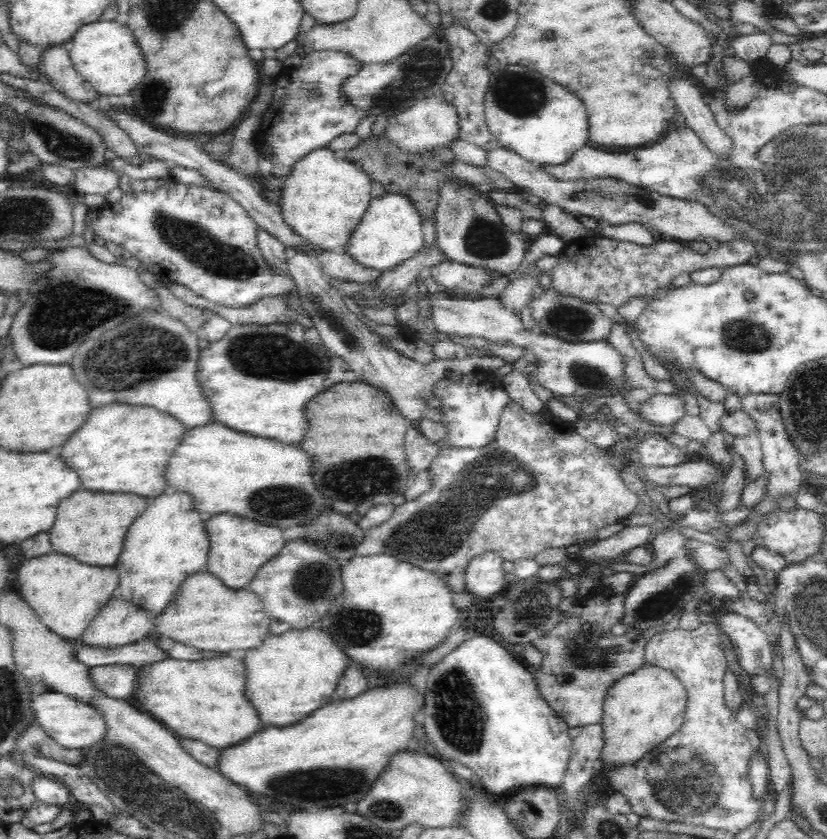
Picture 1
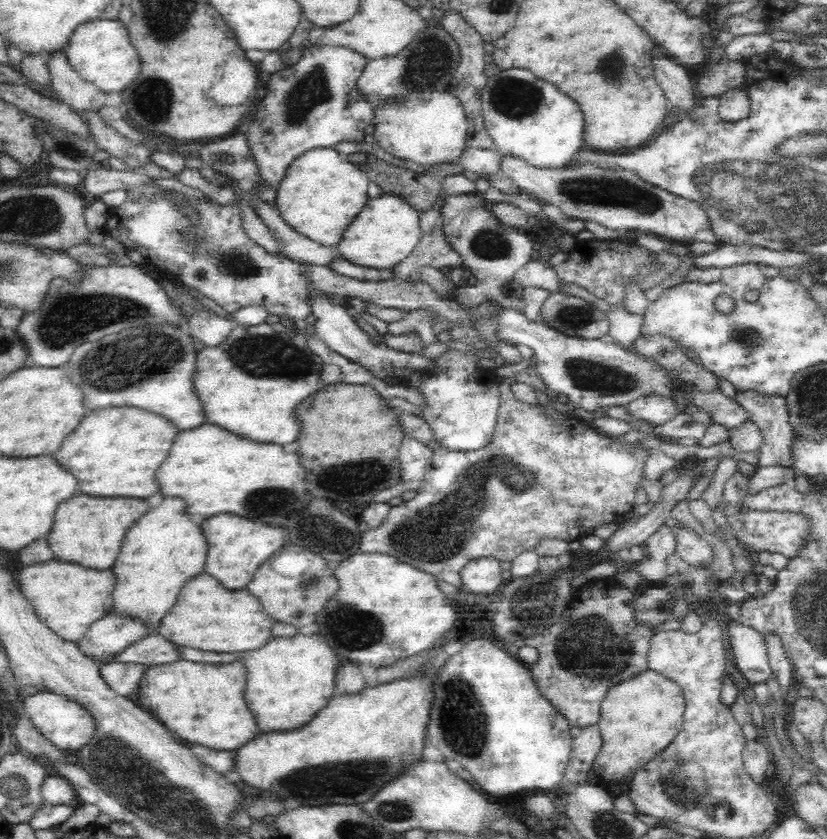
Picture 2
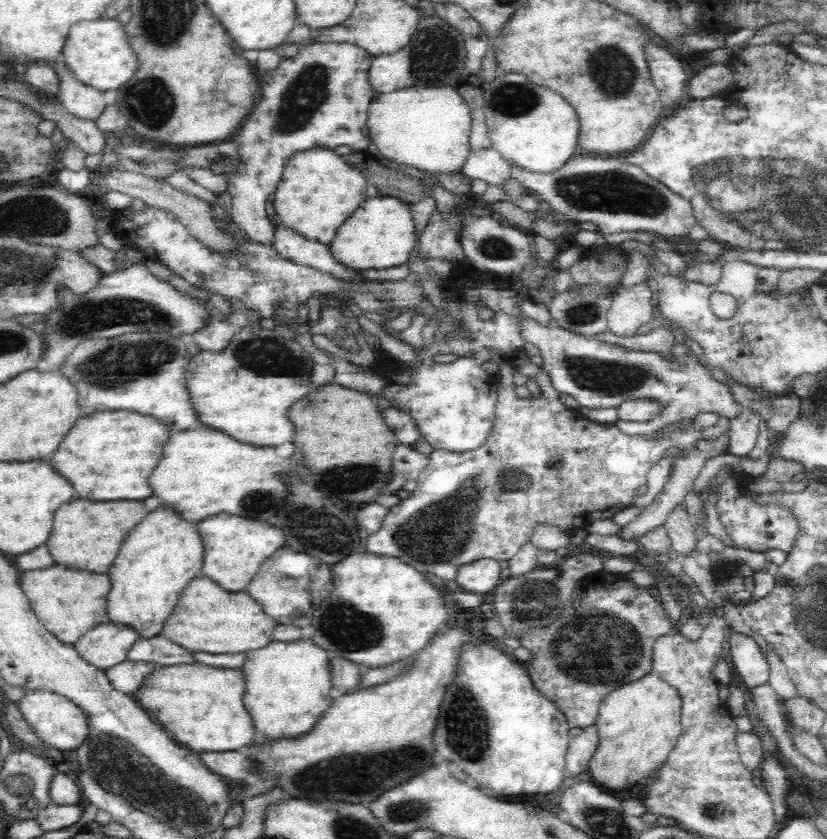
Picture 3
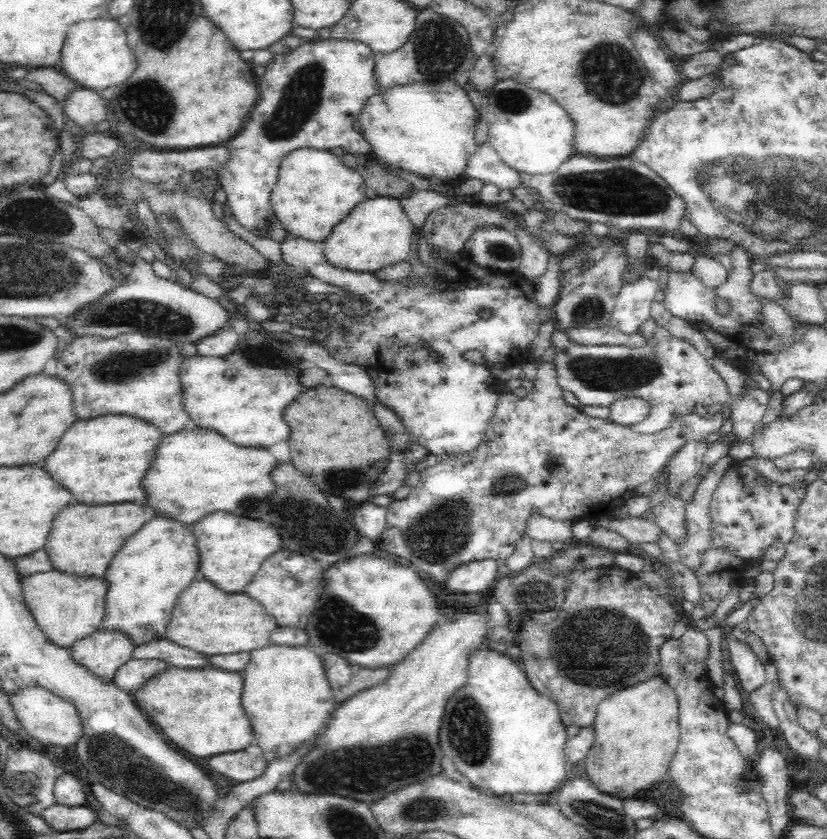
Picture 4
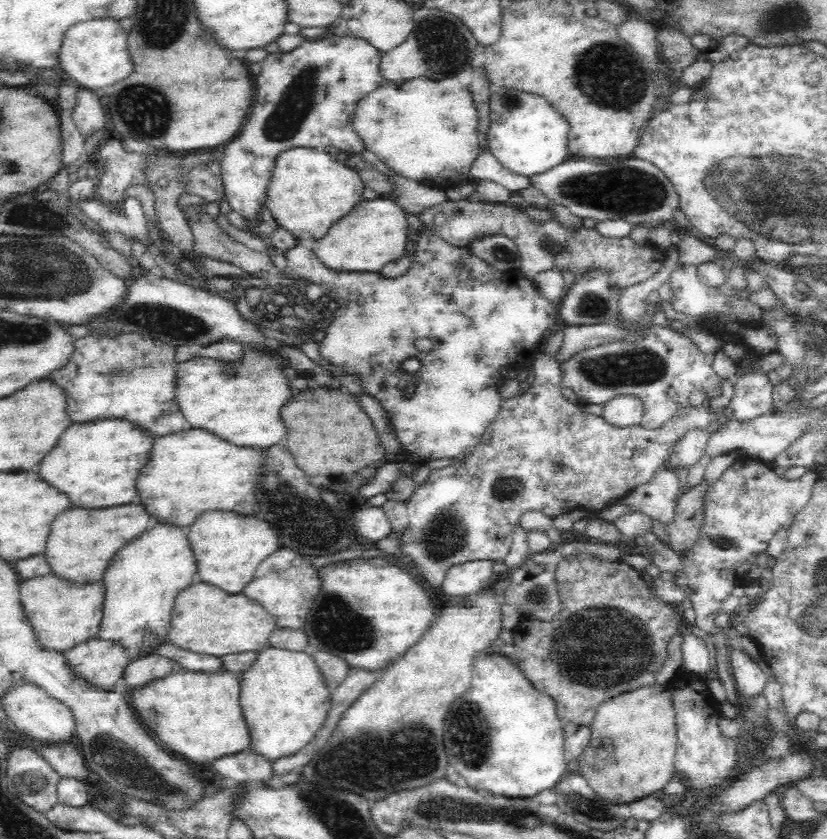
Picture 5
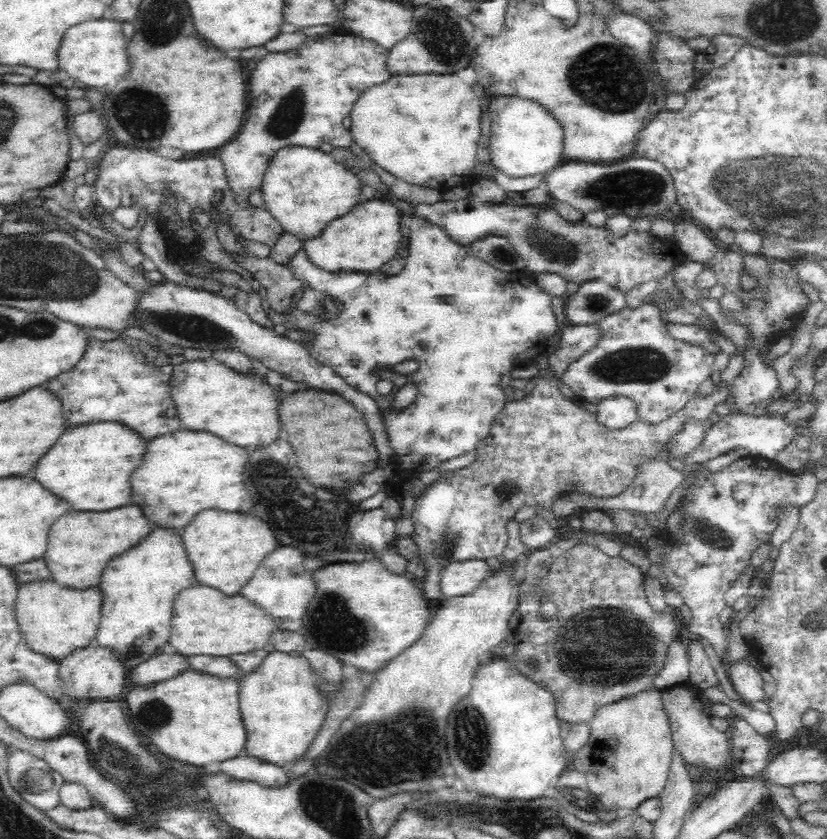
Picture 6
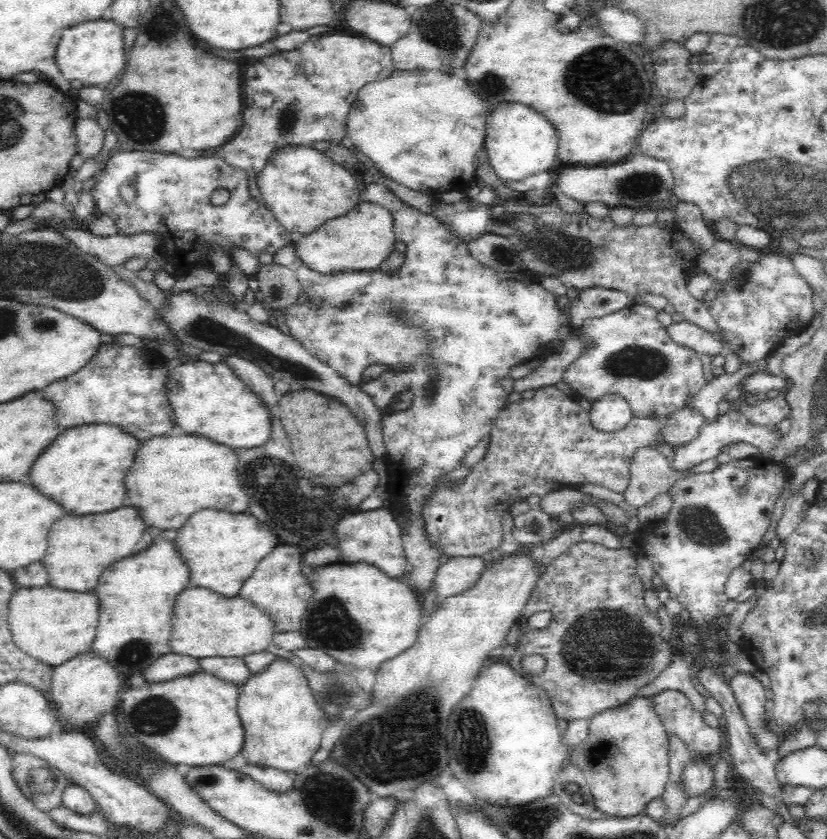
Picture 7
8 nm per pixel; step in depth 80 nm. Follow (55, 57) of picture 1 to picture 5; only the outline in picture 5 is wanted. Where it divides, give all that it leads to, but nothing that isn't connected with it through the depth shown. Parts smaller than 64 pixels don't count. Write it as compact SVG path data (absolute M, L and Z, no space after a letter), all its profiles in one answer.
M78 88L75 91L78 106L72 110L72 118L84 138L104 128L106 111L99 103L99 96L100 93L90 89Z

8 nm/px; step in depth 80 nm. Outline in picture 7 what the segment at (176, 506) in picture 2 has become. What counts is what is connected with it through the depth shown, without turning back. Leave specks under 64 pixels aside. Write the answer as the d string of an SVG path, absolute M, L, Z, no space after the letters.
M157 537L148 552L132 560L120 560L100 576L94 593L99 619L90 651L92 657L104 659L118 672L122 688L136 684L144 670L158 659L172 653L170 639L177 596L186 589L189 570L172 546L173 541Z

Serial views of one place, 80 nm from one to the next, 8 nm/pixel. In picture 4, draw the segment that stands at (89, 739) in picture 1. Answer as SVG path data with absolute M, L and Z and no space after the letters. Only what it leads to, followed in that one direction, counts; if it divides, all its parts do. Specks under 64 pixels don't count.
M34 686L20 688L8 695L8 703L22 732L46 746L74 746L81 736L80 716L74 706L58 696L53 696L44 688Z

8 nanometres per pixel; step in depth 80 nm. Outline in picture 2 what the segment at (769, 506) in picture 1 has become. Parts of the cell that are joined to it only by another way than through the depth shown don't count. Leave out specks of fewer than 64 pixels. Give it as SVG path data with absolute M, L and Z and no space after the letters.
M737 390L735 399L744 407L749 418L756 422L761 432L760 461L756 467L774 466L774 464L793 466L789 451L793 428L790 424L790 407L788 407L785 396L770 396L762 394L758 390Z

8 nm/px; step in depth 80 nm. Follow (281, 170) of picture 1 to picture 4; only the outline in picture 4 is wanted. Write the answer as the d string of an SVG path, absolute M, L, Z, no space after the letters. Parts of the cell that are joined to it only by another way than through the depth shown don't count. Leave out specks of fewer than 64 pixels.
M328 39L310 42L302 40L302 44L295 50L272 56L272 62L266 64L266 74L258 82L260 96L244 126L226 144L227 161L215 174L227 195L228 210L239 224L252 232L268 224L272 188L278 178L280 159L287 152L306 147L328 151L338 146L350 154L371 153L370 145L364 140L355 120L365 100L380 90L375 75L375 54L368 44L359 40Z

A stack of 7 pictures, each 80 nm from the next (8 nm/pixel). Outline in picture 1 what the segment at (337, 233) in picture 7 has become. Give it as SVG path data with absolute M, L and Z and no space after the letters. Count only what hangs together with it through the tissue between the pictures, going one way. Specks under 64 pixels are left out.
M386 193L380 198L370 200L364 216L349 234L346 246L340 251L346 252L357 264L385 271L412 258L424 246L423 230L423 218L412 205L412 201L397 193Z

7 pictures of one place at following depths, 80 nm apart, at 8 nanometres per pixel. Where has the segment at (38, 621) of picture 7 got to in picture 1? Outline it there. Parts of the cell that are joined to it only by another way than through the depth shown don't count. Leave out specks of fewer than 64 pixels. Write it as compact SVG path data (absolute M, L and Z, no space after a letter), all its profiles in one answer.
M52 552L24 560L18 568L14 584L22 598L36 611L40 620L52 632L64 639L76 640L83 635L98 612L114 597L119 576L114 567L96 567L82 564L71 556Z

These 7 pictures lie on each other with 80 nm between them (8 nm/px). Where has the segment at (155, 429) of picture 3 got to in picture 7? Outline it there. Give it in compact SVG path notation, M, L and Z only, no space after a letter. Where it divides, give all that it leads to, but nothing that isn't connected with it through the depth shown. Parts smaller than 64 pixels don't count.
M109 424L66 428L44 448L27 474L27 482L40 495L62 506L66 514L104 514L122 506L122 476L130 468L139 440Z

